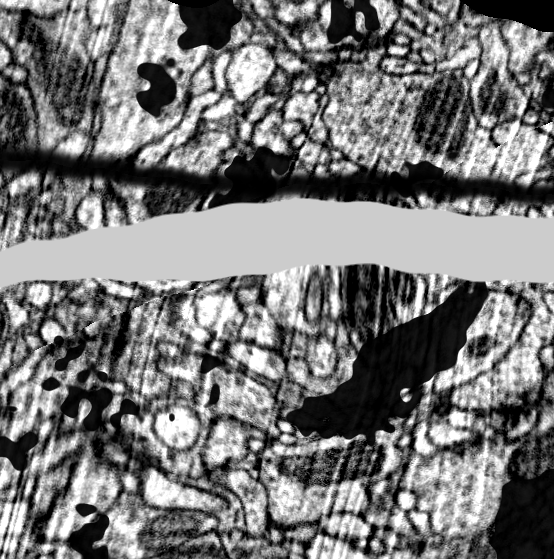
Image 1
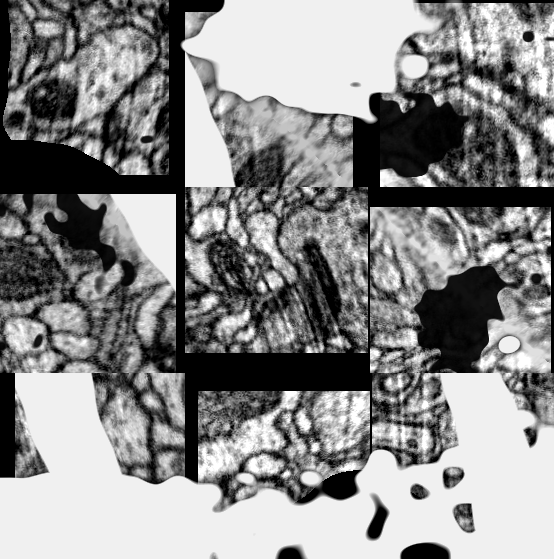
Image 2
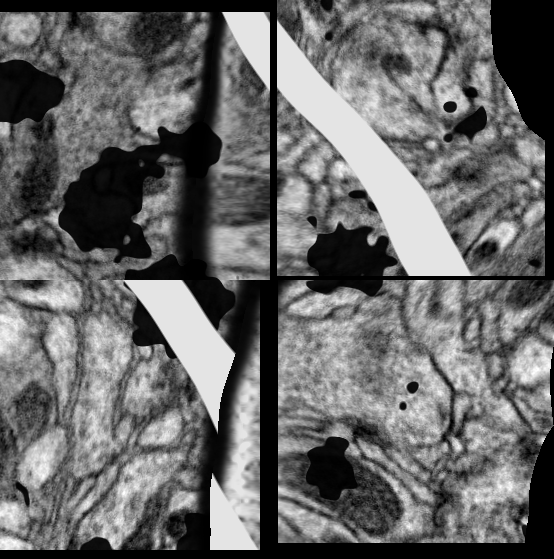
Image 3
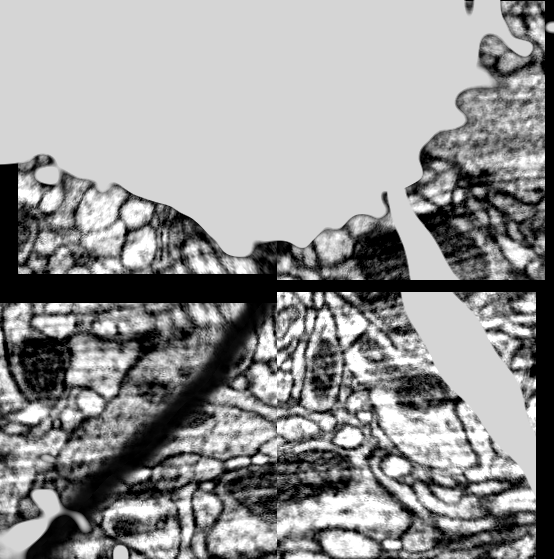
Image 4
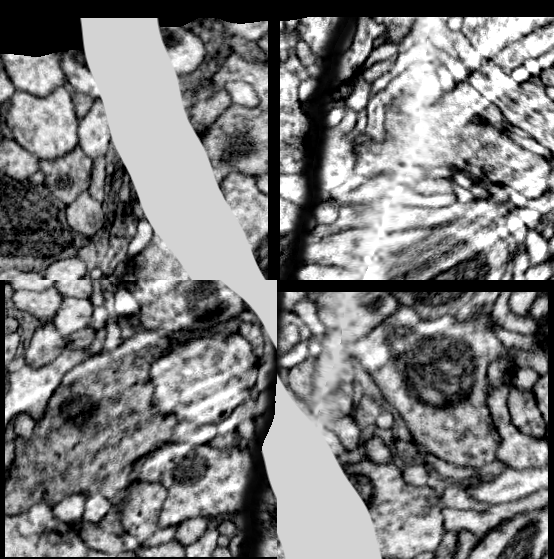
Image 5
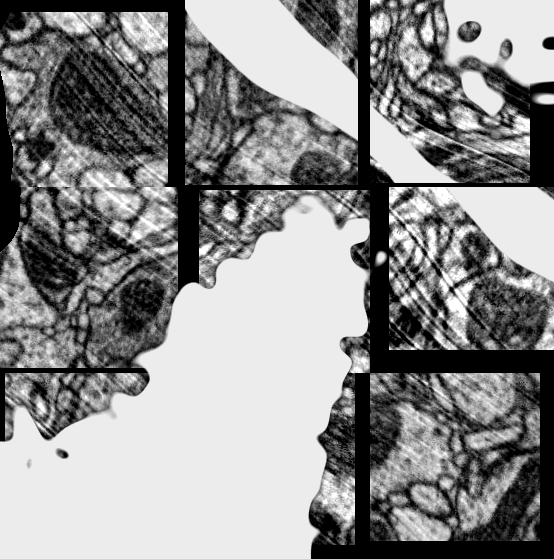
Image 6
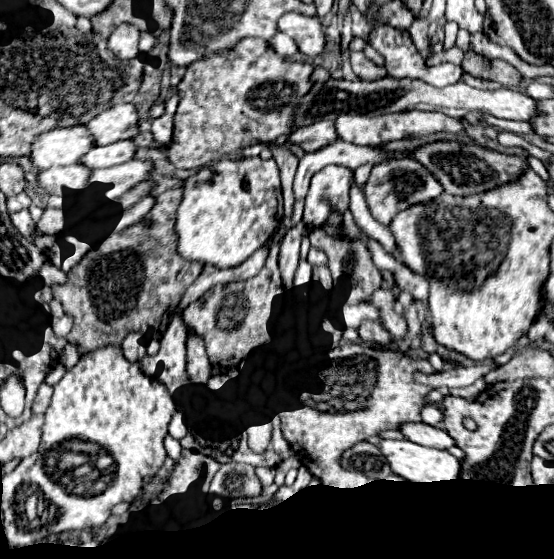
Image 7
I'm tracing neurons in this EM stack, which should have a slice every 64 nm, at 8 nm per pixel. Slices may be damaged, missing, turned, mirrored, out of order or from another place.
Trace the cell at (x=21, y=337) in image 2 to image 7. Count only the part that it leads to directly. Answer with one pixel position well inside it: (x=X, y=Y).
(x=54, y=149)

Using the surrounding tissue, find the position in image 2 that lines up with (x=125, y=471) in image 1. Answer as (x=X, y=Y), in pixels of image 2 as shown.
(x=157, y=45)

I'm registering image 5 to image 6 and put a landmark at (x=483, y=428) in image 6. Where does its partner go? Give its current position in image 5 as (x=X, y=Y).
(x=475, y=482)

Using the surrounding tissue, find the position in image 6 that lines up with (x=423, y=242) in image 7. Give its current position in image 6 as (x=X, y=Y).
(x=471, y=319)

